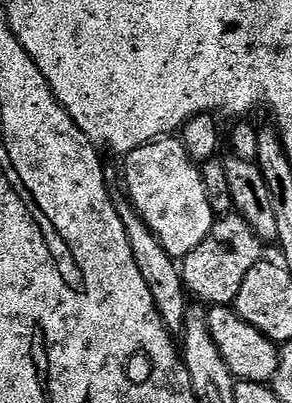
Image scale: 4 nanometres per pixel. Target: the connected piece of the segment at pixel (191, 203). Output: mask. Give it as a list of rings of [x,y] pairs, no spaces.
[[[176,137],[156,139],[129,151],[122,163],[127,202],[136,206],[136,212],[146,221],[154,237],[158,237],[162,249],[166,249],[172,259],[183,261],[206,241],[214,222],[201,168]]]

